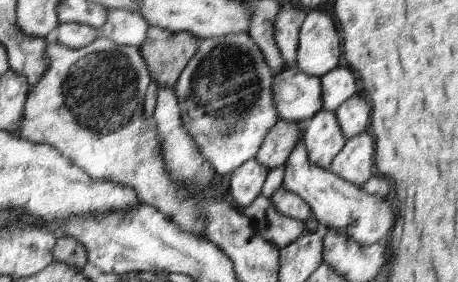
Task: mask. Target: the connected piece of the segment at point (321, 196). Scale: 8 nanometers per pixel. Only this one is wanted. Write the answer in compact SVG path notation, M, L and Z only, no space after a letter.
M302 136L296 144L295 151L289 156L288 163L284 165L282 186L308 201L319 226L336 228L339 234L347 234L361 245L375 245L375 242L385 238L395 220L395 212L391 210L393 206L387 196L369 194L360 185L344 180L331 170L312 164Z

